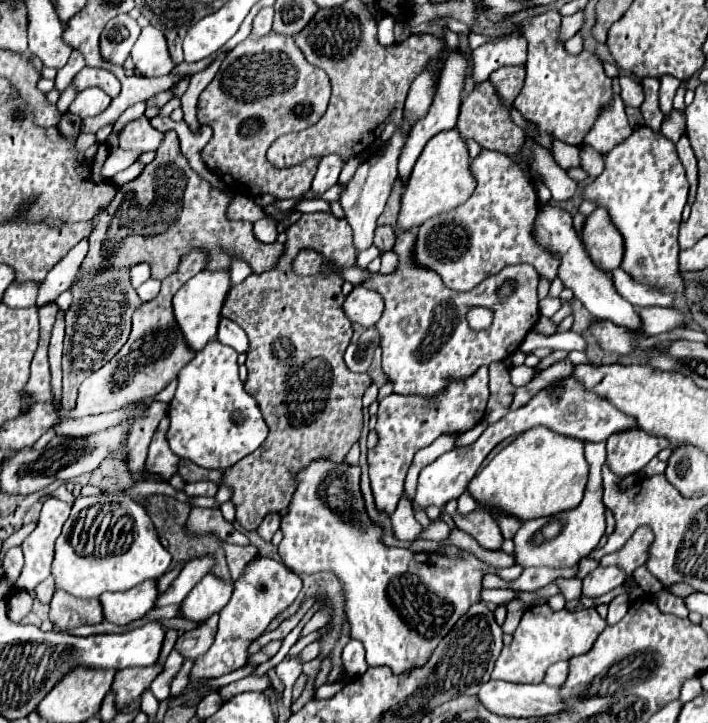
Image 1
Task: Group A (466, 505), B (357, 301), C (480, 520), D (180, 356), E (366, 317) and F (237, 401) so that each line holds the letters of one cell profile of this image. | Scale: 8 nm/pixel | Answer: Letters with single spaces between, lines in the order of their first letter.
A
B E
C
D
F

